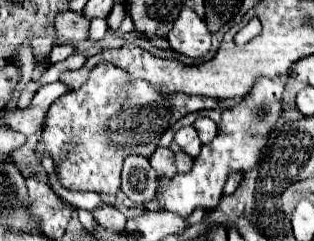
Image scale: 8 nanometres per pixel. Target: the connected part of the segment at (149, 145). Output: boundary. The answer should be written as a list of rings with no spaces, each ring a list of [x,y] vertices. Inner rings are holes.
[[[99,63],[83,87],[53,101],[43,135],[35,147],[35,157],[41,161],[43,155],[49,155],[57,165],[61,185],[71,191],[115,195],[120,190],[125,155],[151,157],[161,135],[175,121],[187,113],[213,107],[217,107],[217,101],[211,97],[161,95],[149,83],[133,83],[113,63]]]

